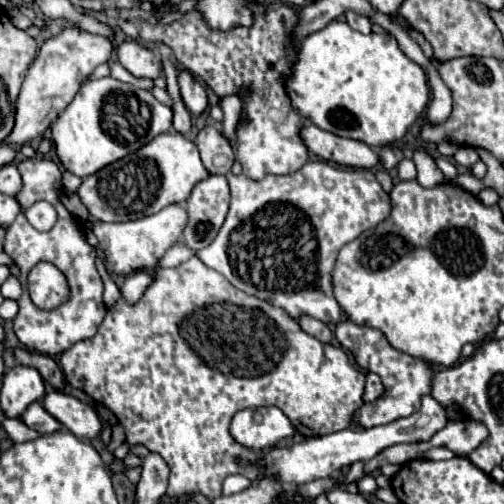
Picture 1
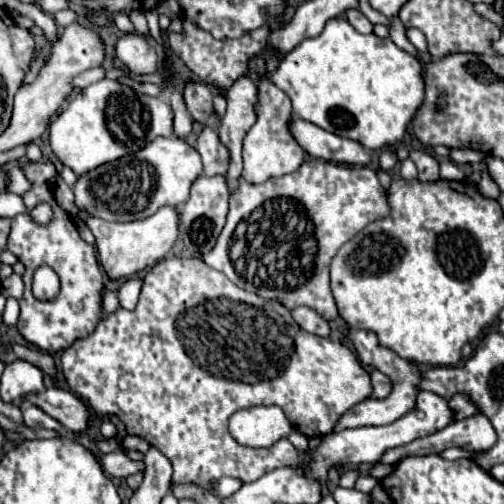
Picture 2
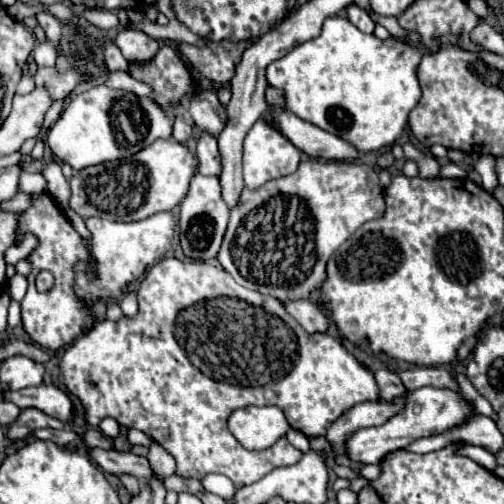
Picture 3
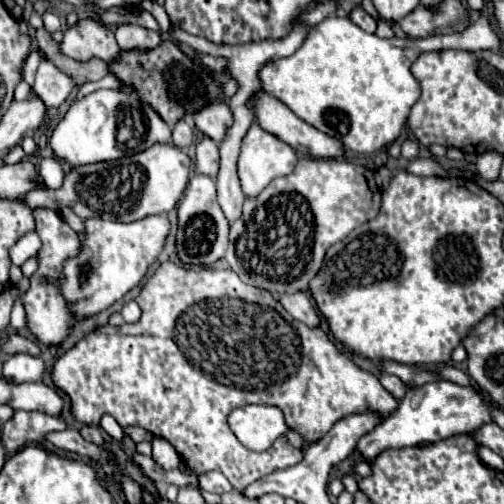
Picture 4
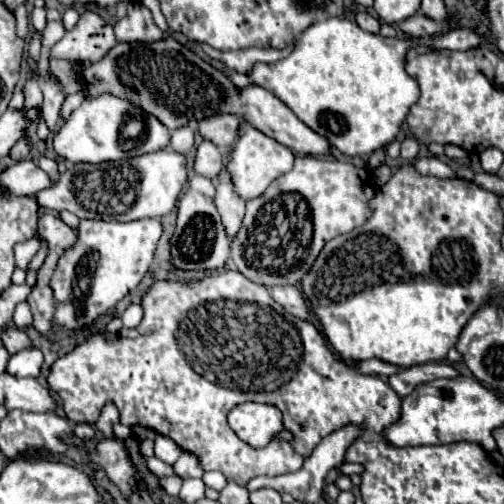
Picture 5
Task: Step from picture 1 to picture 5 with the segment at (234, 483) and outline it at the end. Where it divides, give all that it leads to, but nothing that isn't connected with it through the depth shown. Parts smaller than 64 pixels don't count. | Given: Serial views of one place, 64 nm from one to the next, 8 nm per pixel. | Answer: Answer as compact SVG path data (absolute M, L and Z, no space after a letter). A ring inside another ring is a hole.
M206 472L206 474L202 476L202 480L204 480L204 484L206 484L208 488L218 490L218 492L226 486L226 476L224 476L222 472Z

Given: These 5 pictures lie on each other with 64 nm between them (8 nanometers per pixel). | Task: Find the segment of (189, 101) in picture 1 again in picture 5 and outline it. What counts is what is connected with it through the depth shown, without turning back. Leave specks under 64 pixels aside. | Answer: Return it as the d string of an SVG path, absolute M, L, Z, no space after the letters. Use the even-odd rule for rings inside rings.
M208 116L208 120L198 122L198 130L202 138L214 142L218 148L228 148L238 136L238 116Z

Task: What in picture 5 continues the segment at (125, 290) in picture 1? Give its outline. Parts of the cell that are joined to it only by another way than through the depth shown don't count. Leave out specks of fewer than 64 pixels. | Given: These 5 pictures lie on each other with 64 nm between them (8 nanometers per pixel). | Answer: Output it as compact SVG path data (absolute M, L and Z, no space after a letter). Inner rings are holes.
M130 304L124 314L122 314L122 322L126 328L136 328L142 320L142 306L140 304Z

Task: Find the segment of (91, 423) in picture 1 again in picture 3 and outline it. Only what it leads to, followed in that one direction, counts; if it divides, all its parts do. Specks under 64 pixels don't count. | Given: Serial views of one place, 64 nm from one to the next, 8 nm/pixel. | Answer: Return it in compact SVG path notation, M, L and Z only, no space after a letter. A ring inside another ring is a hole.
M36 386L36 388L24 388L16 392L8 392L4 396L6 400L14 402L20 408L38 408L44 414L68 424L74 416L74 402L66 392L62 392L56 386Z

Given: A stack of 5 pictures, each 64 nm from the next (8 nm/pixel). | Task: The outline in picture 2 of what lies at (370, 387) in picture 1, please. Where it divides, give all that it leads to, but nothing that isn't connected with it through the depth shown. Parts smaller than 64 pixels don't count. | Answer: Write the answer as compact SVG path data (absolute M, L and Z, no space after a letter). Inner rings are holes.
M372 370L370 380L372 380L372 394L370 394L370 398L386 398L390 394L390 378L388 376L384 376L378 370Z

